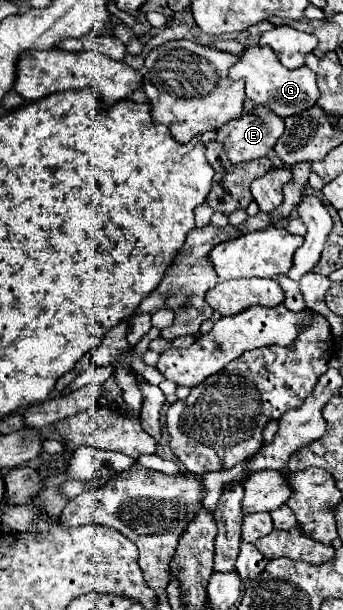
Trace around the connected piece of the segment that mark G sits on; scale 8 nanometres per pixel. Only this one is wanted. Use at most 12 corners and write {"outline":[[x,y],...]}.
{"outline":[[245,44],[229,78],[281,118],[315,106],[315,74]]}

